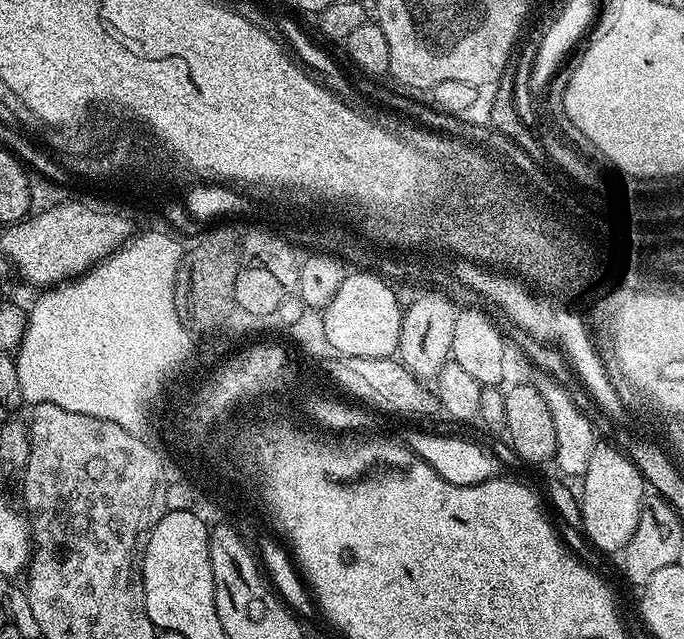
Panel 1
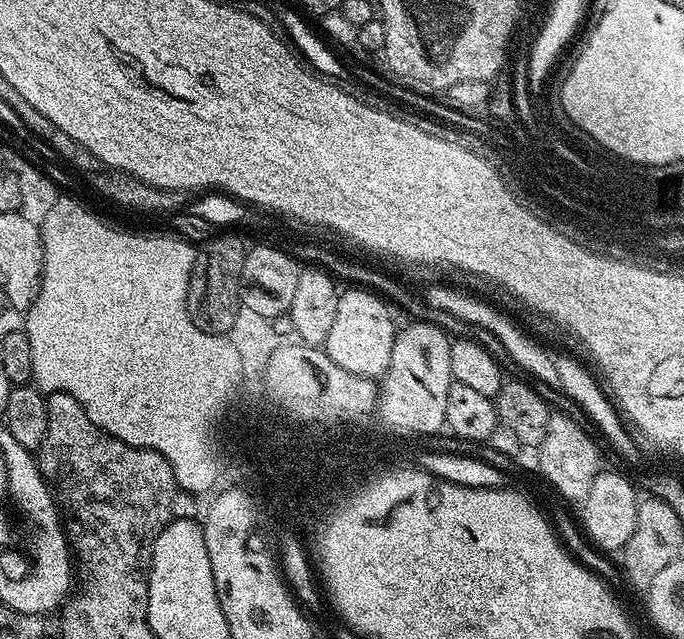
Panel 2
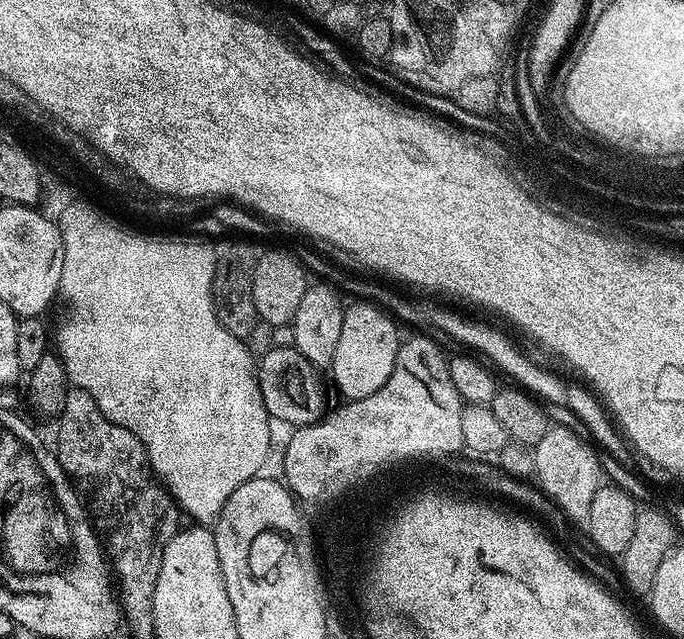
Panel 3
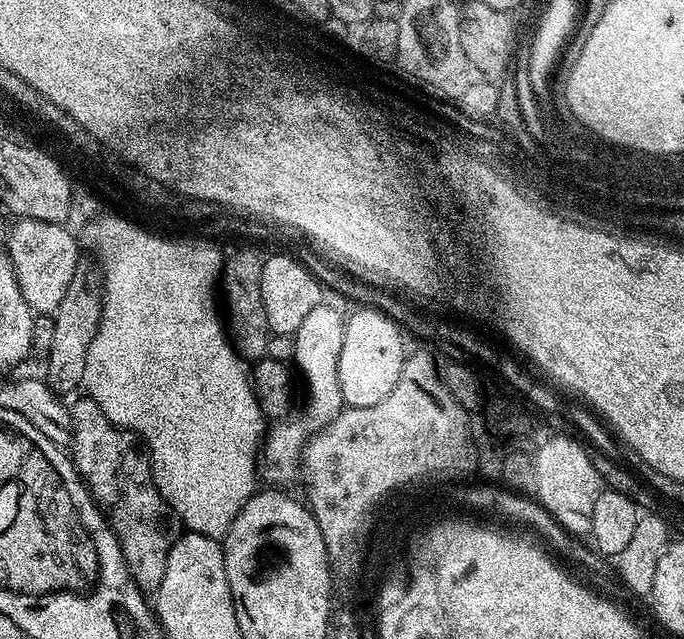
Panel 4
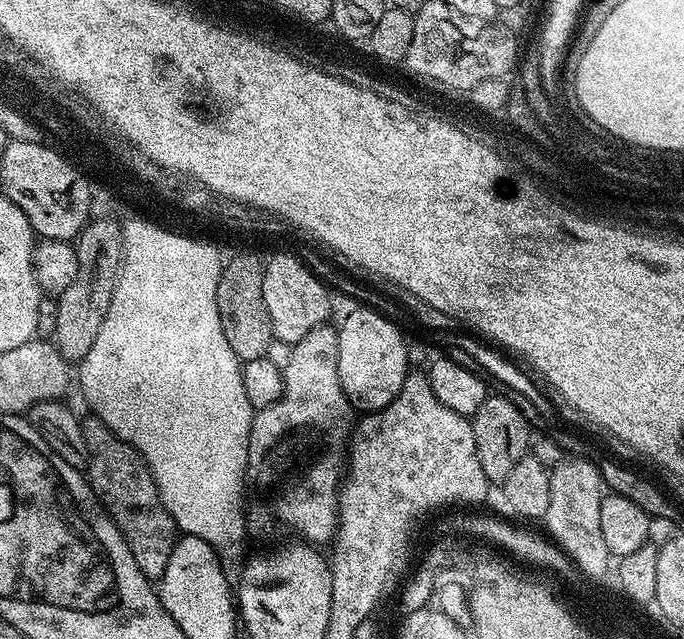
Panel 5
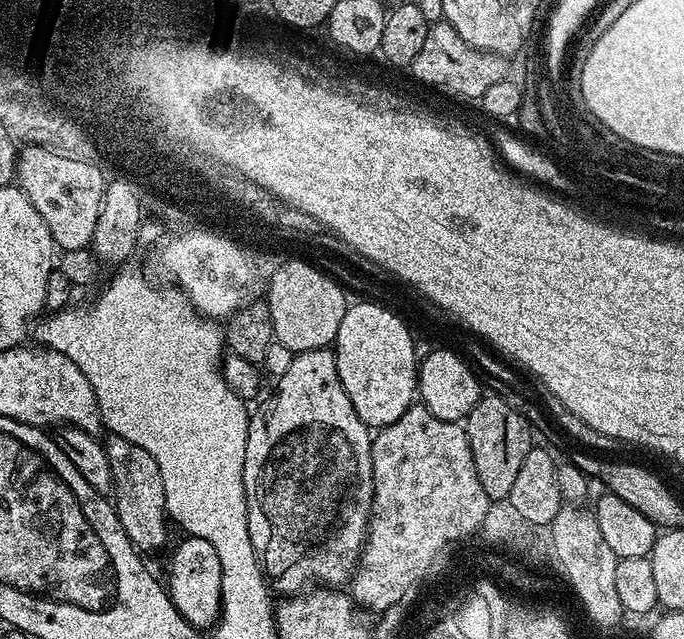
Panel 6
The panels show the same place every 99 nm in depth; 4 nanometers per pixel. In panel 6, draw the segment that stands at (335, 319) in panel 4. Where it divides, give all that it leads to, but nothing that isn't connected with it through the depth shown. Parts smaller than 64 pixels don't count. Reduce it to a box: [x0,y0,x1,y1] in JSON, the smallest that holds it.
[242,347,374,594]

